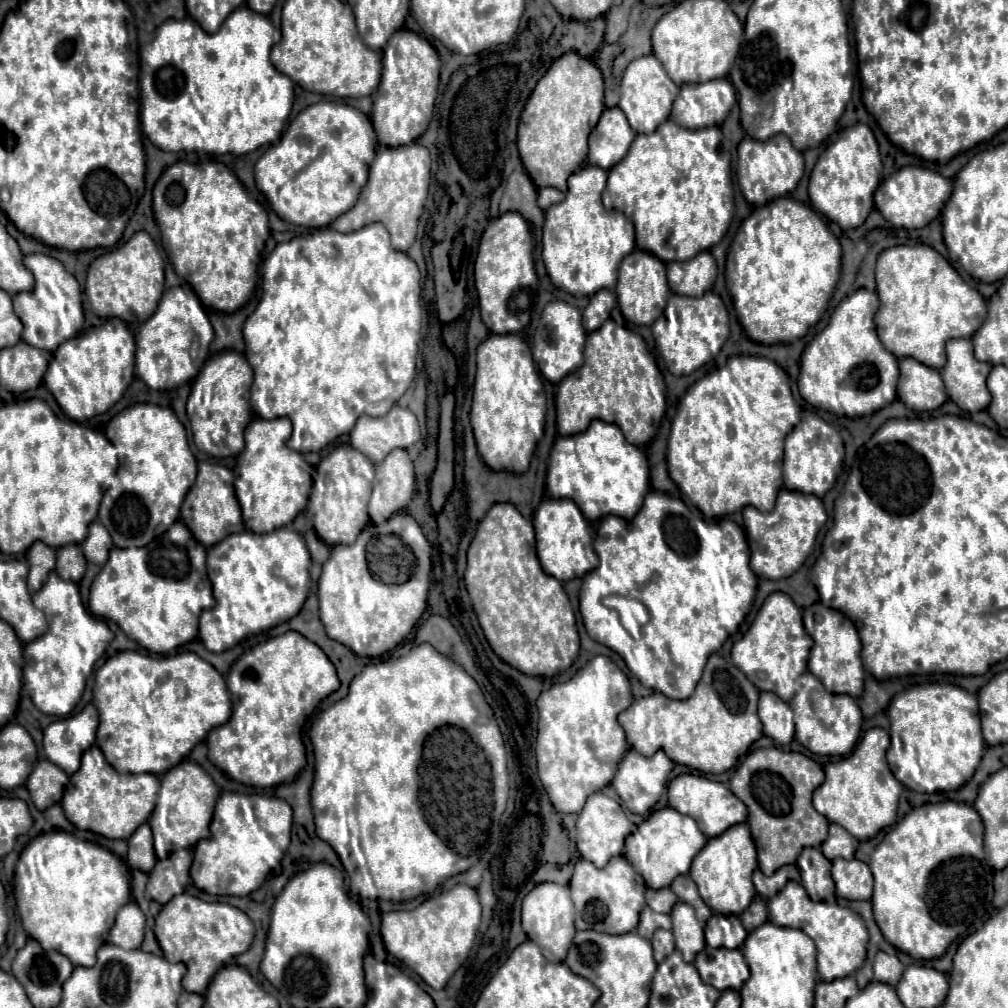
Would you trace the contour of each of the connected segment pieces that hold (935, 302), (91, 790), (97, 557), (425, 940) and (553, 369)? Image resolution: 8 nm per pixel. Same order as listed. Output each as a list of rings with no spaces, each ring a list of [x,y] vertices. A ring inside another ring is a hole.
[[[898,245],[882,251],[876,263],[876,293],[880,299],[880,309],[876,311],[874,321],[884,347],[898,359],[912,357],[932,369],[942,369],[946,365],[944,343],[948,339],[972,337],[986,317],[984,297],[974,287],[964,283],[956,269],[928,245]]]
[[[92,745],[92,749],[84,753],[80,769],[70,777],[62,799],[62,809],[66,817],[82,831],[100,833],[108,839],[128,839],[142,823],[148,821],[156,805],[158,789],[160,781],[156,775],[116,773],[116,769],[112,769],[100,753],[98,745]]]
[[[94,521],[90,525],[88,537],[82,541],[84,555],[88,557],[90,563],[104,565],[108,561],[110,549],[112,549],[112,537],[110,537],[110,533],[104,529],[104,525],[100,525],[100,521]]]
[[[456,885],[450,891],[430,897],[428,901],[424,901],[422,905],[418,905],[412,911],[384,913],[382,915],[382,939],[384,939],[388,953],[394,955],[396,959],[400,959],[410,969],[414,969],[432,989],[444,989],[446,983],[450,981],[450,977],[456,973],[456,969],[466,961],[466,957],[476,941],[478,927],[480,927],[480,915],[482,915],[482,907],[480,907],[476,889],[472,889],[468,885]]]
[[[550,301],[544,307],[540,323],[534,333],[532,356],[542,377],[550,383],[560,383],[566,375],[576,371],[582,365],[582,349],[584,349],[586,331],[582,327],[582,313],[580,309],[564,303],[564,301]]]

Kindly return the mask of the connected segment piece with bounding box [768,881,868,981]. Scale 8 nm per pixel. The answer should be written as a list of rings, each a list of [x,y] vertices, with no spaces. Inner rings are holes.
[[[792,881],[786,885],[784,891],[768,899],[768,911],[770,911],[770,921],[774,925],[800,929],[814,941],[818,949],[818,975],[822,981],[848,977],[862,967],[866,959],[866,947],[868,947],[868,929],[862,917],[850,907],[830,905],[824,901],[814,903],[802,885]]]

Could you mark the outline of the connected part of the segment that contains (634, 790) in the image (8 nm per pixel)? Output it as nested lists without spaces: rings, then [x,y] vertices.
[[[630,749],[624,755],[624,759],[620,761],[620,767],[618,767],[618,771],[616,771],[614,779],[612,779],[612,787],[614,787],[614,791],[618,793],[618,797],[622,799],[624,807],[628,811],[644,815],[658,803],[660,795],[664,793],[664,787],[666,787],[666,781],[668,781],[668,773],[672,771],[672,767],[674,767],[674,763],[666,757],[664,751],[658,751],[652,757],[642,757],[634,749]]]

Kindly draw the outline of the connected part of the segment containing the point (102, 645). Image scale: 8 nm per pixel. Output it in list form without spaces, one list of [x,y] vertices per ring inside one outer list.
[[[54,571],[42,585],[40,593],[34,593],[32,599],[46,615],[48,631],[24,645],[24,689],[30,693],[36,709],[46,715],[64,717],[80,701],[86,677],[92,673],[94,663],[104,655],[114,633],[106,621],[86,611],[76,583],[60,579]]]

